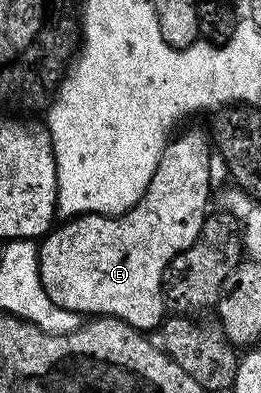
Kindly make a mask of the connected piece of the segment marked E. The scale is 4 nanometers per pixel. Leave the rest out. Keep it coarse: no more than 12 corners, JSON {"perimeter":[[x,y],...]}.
{"perimeter":[[211,137],[167,143],[121,216],[38,244],[56,306],[163,323],[162,280],[196,242]]}

